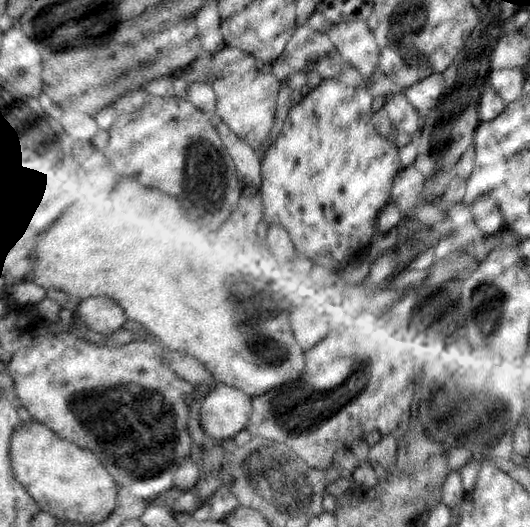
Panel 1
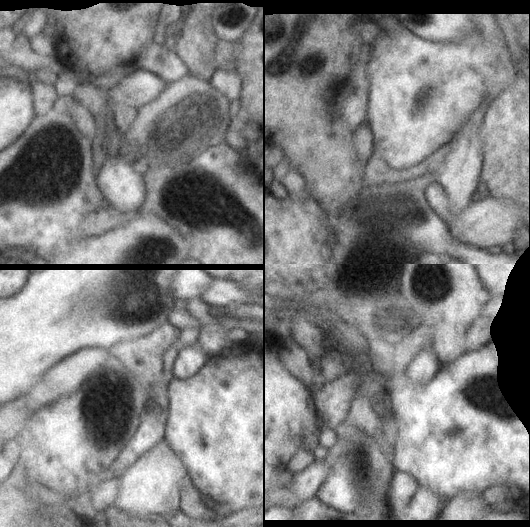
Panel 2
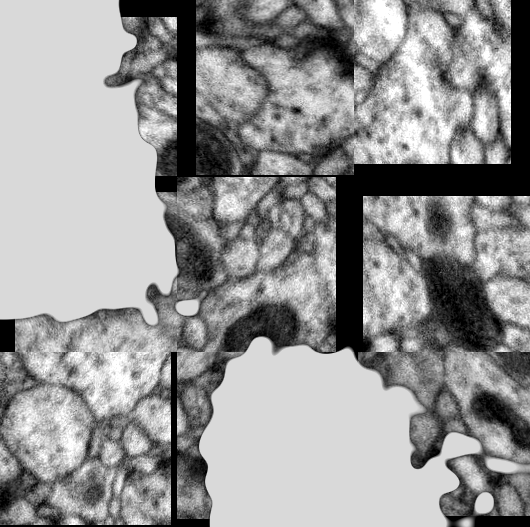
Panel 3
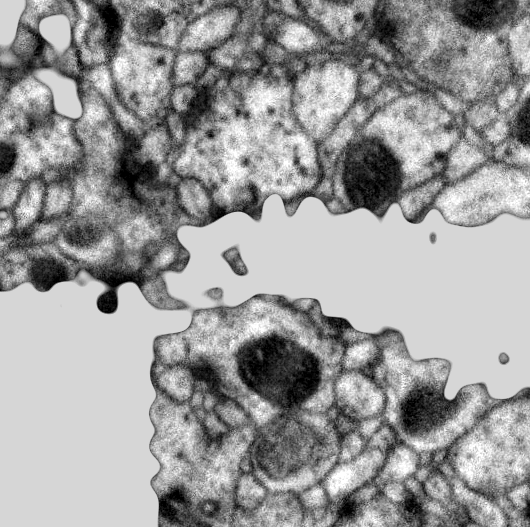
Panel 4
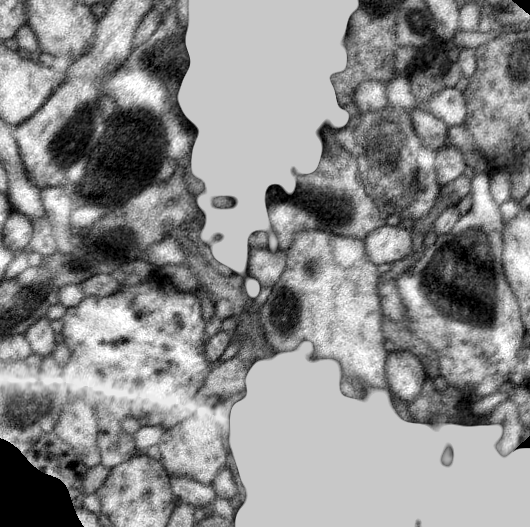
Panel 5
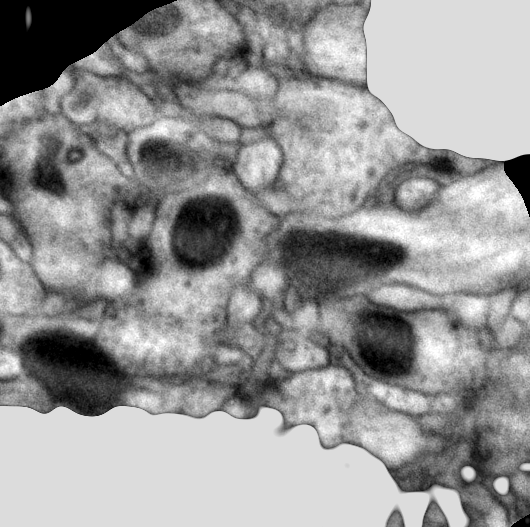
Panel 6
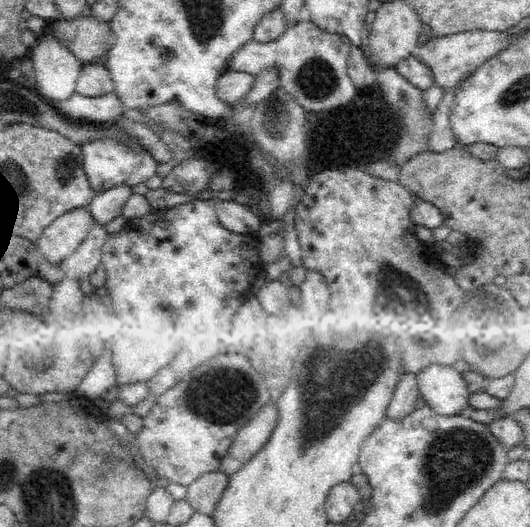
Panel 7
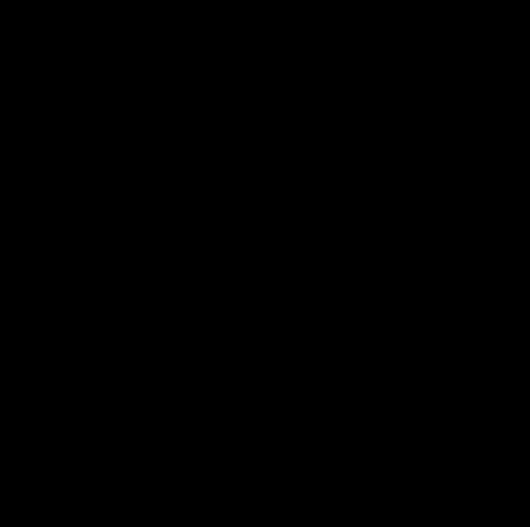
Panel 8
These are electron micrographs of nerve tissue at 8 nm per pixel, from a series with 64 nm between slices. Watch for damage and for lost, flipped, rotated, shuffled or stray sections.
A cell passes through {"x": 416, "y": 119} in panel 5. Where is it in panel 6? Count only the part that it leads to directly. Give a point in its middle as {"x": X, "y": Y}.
{"x": 244, "y": 111}

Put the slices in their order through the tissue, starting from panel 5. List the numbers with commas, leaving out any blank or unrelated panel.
5, 1, 2, 7, 4, 6, 3

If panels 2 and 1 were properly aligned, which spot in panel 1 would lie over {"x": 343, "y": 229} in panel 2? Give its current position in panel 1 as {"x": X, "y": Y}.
{"x": 432, "y": 393}

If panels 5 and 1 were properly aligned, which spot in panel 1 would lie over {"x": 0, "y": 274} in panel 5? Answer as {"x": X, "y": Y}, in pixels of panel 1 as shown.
{"x": 476, "y": 155}

